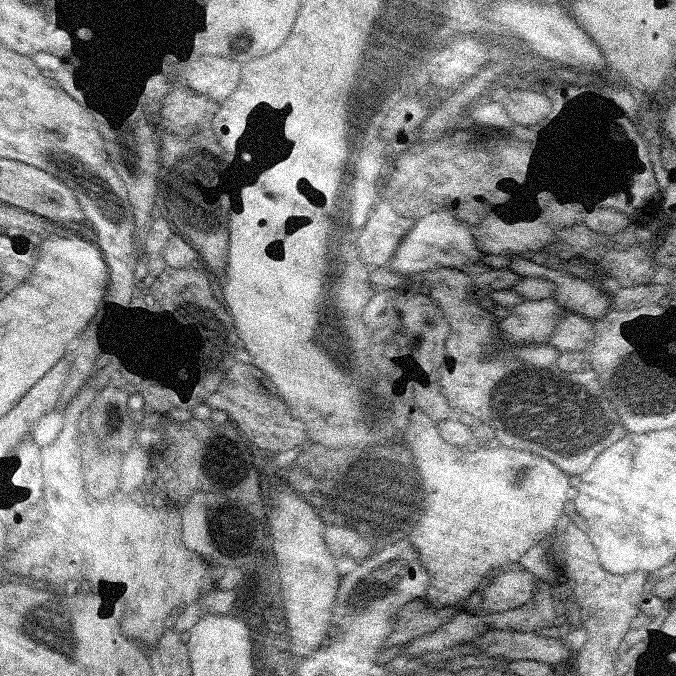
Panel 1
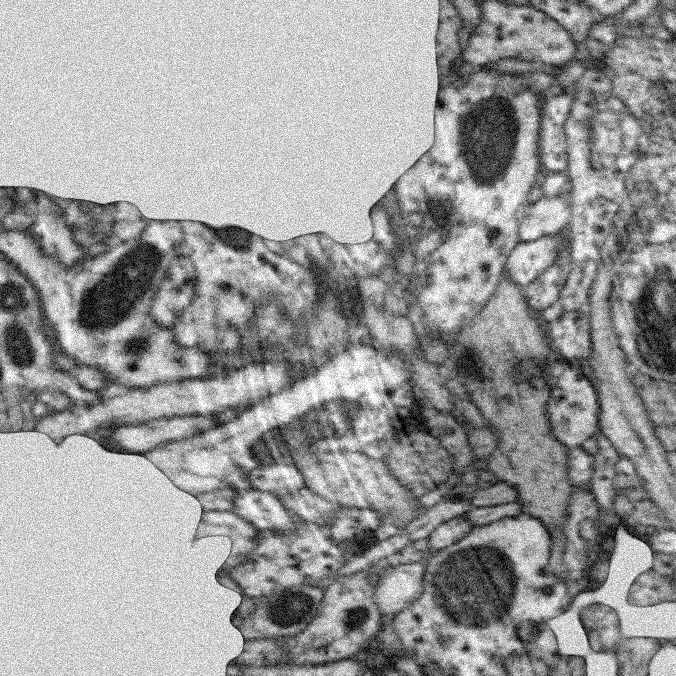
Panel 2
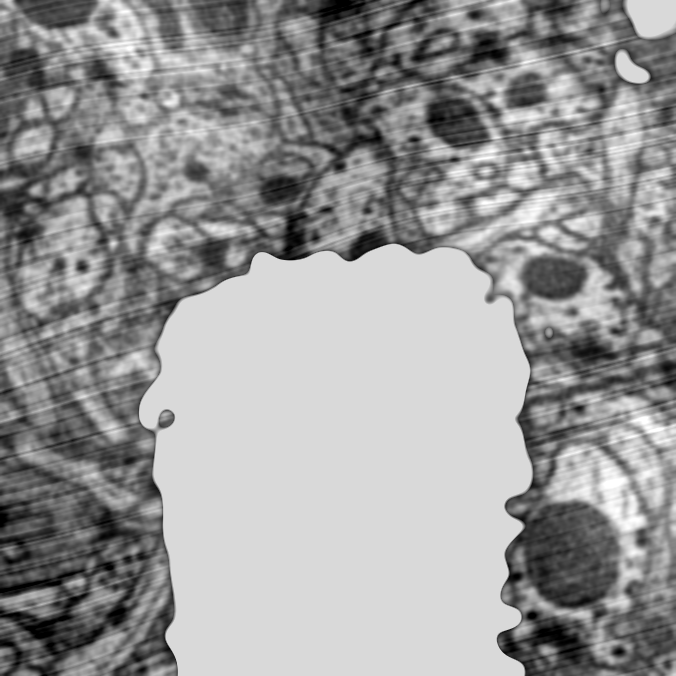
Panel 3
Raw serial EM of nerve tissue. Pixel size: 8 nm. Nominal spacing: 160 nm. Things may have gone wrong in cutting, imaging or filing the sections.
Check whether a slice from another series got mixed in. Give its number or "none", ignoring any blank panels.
1

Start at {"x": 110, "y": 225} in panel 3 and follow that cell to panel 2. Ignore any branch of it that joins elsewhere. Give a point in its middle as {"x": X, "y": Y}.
{"x": 101, "y": 301}

